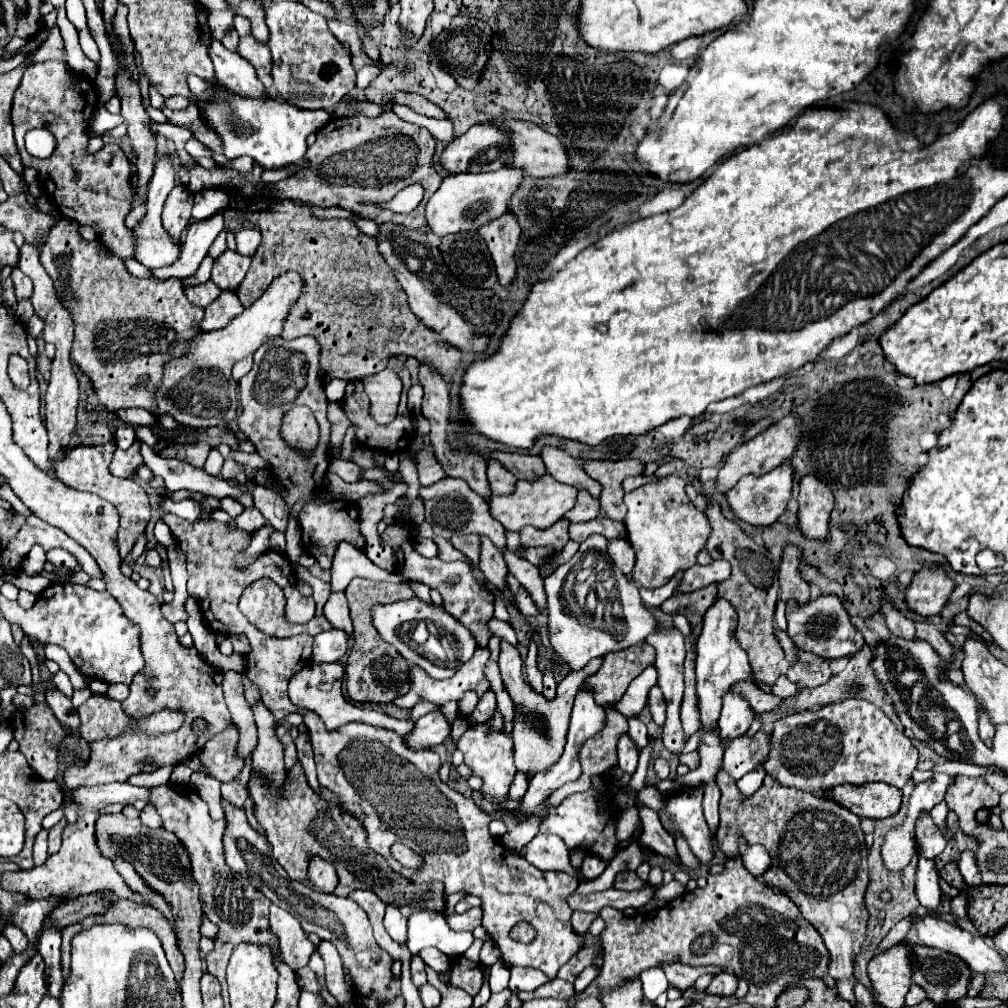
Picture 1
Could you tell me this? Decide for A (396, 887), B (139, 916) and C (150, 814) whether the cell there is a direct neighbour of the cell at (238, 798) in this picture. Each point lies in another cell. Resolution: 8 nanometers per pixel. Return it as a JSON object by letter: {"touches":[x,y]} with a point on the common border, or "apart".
{"A":{"touches":[246,786]},"B":"apart","C":"apart"}

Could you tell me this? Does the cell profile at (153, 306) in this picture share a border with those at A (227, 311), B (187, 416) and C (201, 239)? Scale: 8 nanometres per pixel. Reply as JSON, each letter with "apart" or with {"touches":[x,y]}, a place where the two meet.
{"A":{"touches":[201,320]},"B":{"touches":[163,368]},"C":{"touches":[166,279]}}

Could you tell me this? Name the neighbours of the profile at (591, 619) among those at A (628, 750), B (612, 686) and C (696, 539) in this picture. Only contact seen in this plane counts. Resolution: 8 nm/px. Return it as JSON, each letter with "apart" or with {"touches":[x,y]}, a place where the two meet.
{"A":"apart","B":{"touches":[623,648]},"C":{"touches":[634,582]}}

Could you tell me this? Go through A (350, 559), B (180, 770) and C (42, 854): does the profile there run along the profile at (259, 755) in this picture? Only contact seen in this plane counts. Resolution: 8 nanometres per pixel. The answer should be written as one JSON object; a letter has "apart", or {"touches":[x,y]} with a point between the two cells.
{"A":"apart","B":"apart","C":"apart"}

